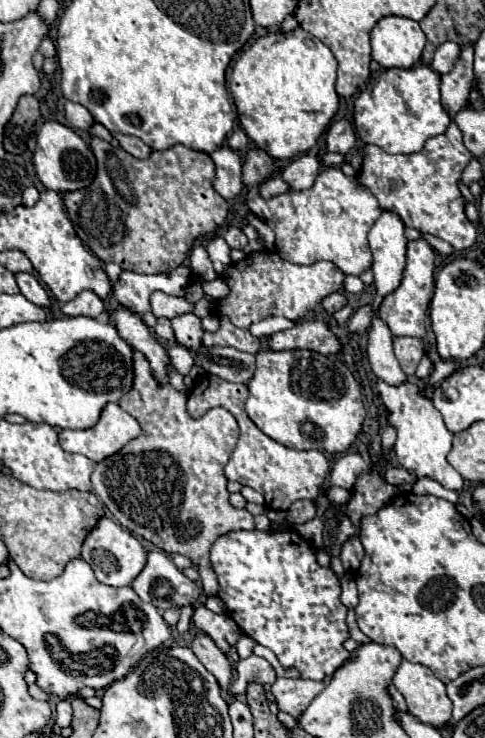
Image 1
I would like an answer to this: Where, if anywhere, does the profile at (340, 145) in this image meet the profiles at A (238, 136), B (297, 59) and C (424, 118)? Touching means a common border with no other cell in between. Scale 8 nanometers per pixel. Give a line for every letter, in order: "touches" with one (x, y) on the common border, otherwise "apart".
A: apart
B: touches (326, 128)
C: touches (354, 129)

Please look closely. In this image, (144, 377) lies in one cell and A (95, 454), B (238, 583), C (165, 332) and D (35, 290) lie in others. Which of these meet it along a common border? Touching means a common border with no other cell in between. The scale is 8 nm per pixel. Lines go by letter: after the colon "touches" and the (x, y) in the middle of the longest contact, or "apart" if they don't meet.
A: touches (131, 439)
B: touches (210, 558)
C: apart
D: apart

